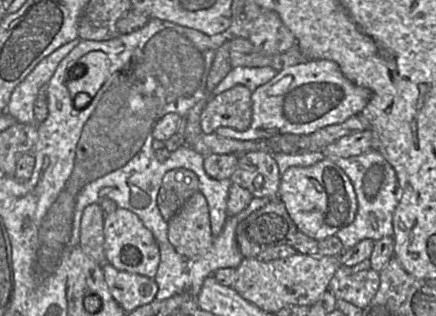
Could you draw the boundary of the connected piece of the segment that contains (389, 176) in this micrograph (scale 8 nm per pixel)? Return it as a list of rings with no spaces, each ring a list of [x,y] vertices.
[[[377,150],[339,158],[335,162],[350,178],[357,197],[355,219],[335,234],[341,240],[344,250],[352,248],[363,239],[378,241],[385,236],[393,236],[393,213],[399,202],[399,187],[396,172],[391,164]]]

